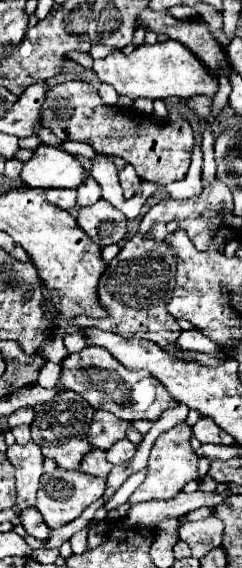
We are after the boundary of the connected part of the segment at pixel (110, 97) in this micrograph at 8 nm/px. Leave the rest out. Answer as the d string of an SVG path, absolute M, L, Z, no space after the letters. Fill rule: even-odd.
M102 83L98 89L98 94L104 104L107 104L108 106L118 105L119 96L111 85Z

